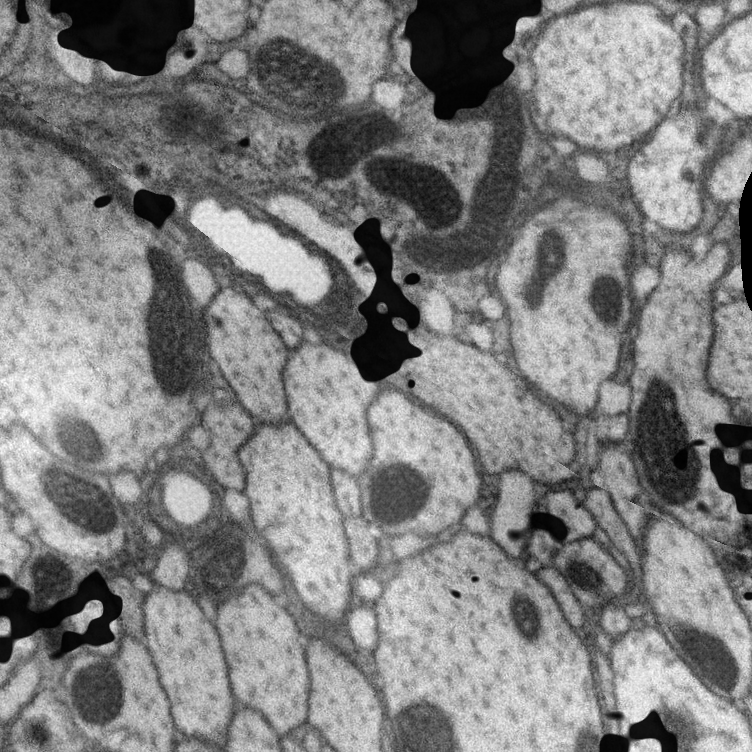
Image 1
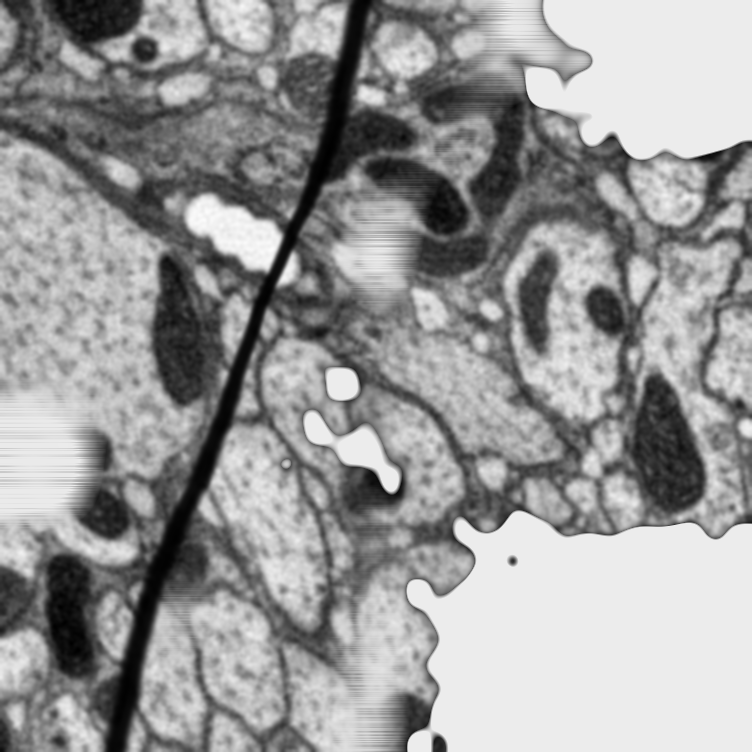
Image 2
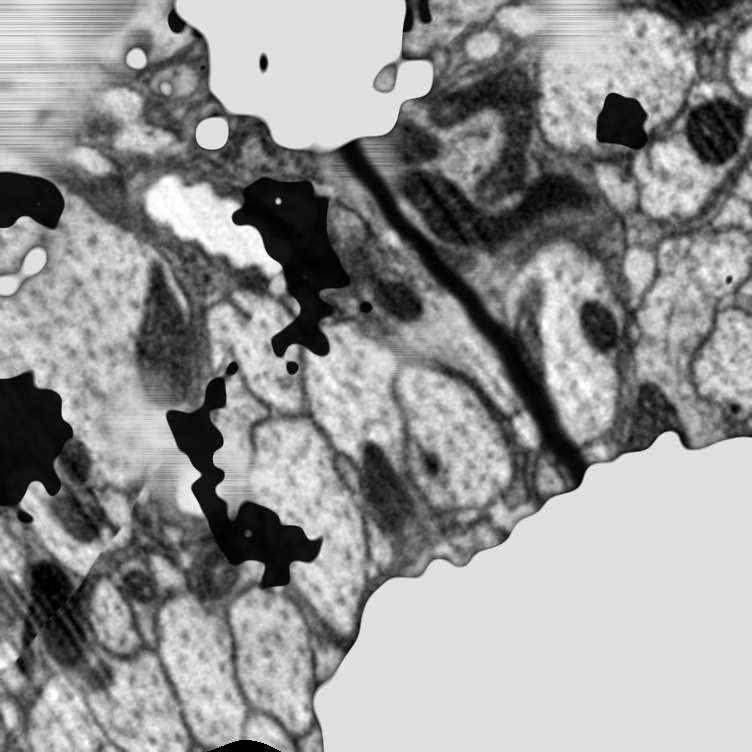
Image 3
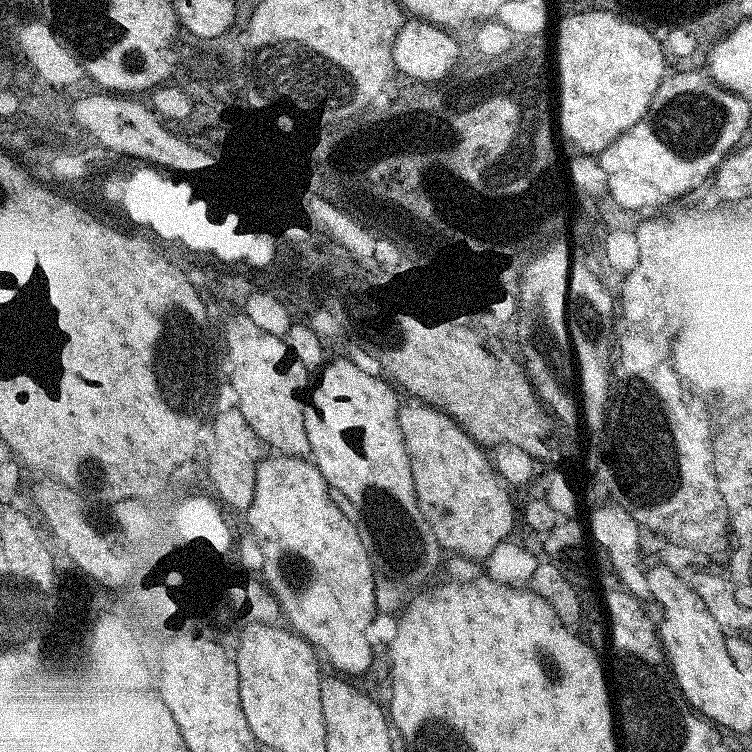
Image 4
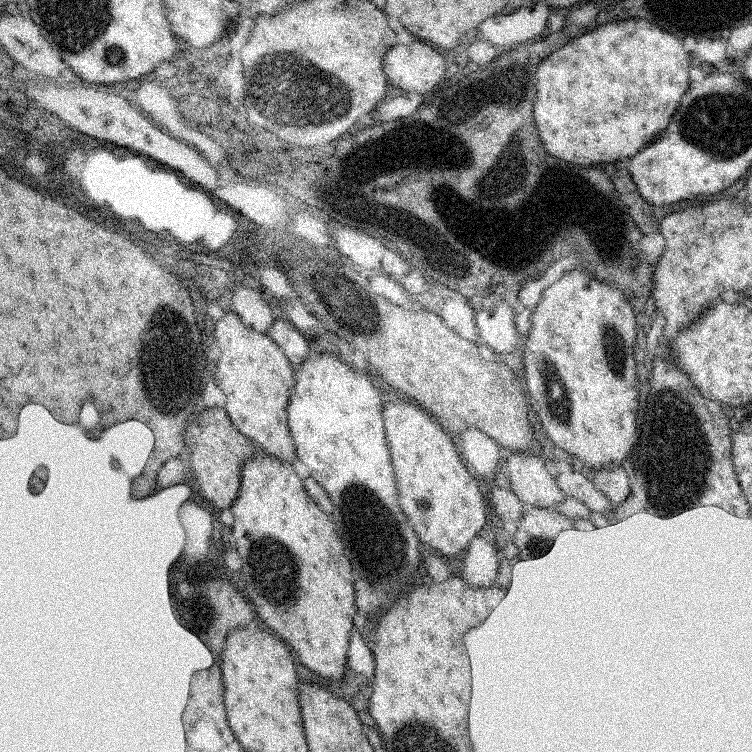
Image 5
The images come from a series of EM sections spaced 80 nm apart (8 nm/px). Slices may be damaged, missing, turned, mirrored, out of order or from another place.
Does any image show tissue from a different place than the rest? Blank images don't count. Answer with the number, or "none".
none

